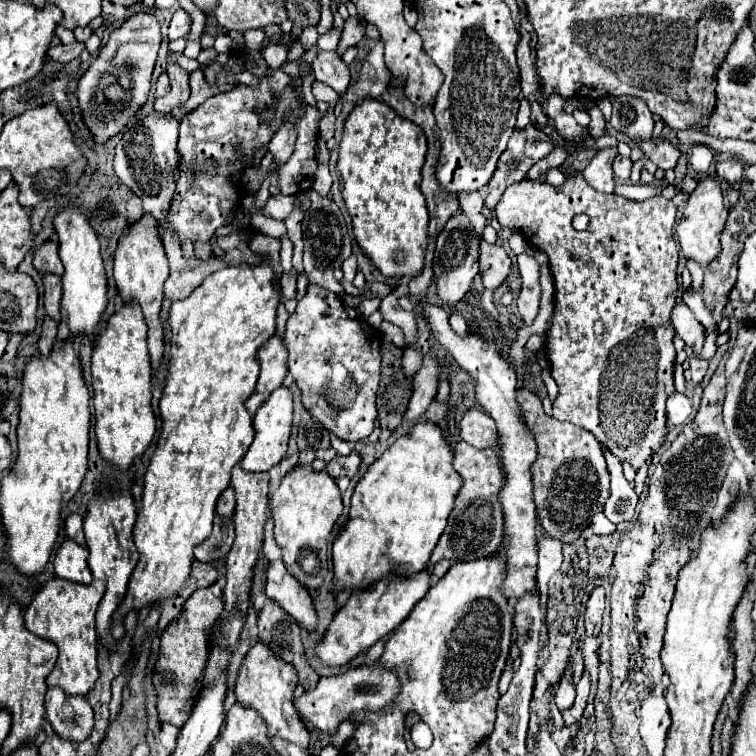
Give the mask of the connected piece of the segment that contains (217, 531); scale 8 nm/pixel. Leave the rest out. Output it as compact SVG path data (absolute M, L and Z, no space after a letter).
M216 515L212 535L194 547L194 557L204 563L222 559L230 551L232 541L234 541L234 519Z

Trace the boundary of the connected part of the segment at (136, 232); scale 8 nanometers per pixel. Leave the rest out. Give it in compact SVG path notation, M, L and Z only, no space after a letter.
M144 213L142 219L134 227L128 227L126 233L122 233L118 249L114 253L114 279L116 279L118 293L120 293L122 301L124 303L138 303L142 307L144 319L148 323L148 351L150 351L150 359L152 359L152 369L158 371L160 365L162 365L164 347L166 347L166 343L164 343L164 327L162 327L162 321L160 321L160 305L162 305L162 299L164 299L164 283L168 279L168 261L166 261L162 241L160 241L158 233L154 233L154 225L156 225L154 217L150 213Z

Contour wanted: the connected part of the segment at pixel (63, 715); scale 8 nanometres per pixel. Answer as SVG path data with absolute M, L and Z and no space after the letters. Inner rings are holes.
M48 689L46 717L52 729L70 741L84 741L92 733L94 711L84 697L70 697L62 689Z

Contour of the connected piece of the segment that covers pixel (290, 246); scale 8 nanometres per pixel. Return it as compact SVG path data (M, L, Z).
M284 235L282 239L282 249L280 249L280 265L284 269L284 273L290 273L292 267L292 253L294 253L294 243L288 239L288 235Z

